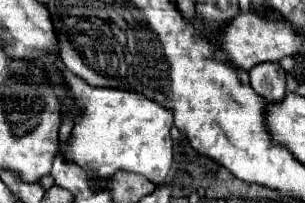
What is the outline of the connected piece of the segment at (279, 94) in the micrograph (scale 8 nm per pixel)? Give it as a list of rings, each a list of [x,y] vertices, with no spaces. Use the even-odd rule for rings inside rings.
[[[260,63],[250,71],[250,85],[268,103],[280,103],[286,95],[286,71],[278,63]]]

